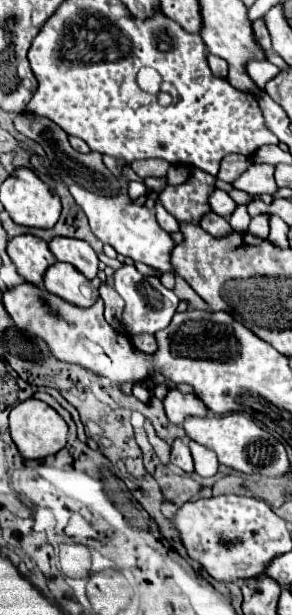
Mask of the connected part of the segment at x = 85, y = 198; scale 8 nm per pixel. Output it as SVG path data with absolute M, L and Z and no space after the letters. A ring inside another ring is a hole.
M103 155L103 163L108 166L116 176L118 180L122 182L122 192L118 196L98 196L98 194L92 194L88 192L82 186L78 184L72 184L69 186L69 191L76 204L84 210L84 214L88 216L88 222L90 222L90 228L92 232L104 242L104 244L110 244L118 254L122 256L128 256L132 258L134 262L144 262L152 268L158 268L162 272L168 272L172 266L170 266L170 250L176 246L170 238L168 232L164 232L158 222L156 222L156 214L154 210L148 210L144 206L134 206L130 202L130 196L126 194L126 180L120 176L120 166L124 162L116 162L116 158L110 158L110 156Z

